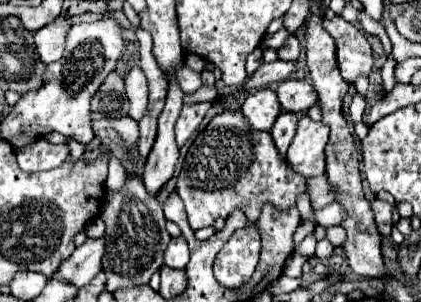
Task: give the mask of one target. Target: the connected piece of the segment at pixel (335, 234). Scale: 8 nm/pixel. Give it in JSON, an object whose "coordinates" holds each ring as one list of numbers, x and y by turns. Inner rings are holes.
{"coordinates":[[328,226,326,228,326,238,334,244,334,246,340,246,342,242,344,242,344,238,346,238,346,232,344,232,344,228,342,226]]}

